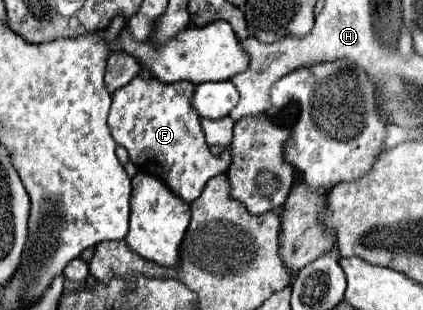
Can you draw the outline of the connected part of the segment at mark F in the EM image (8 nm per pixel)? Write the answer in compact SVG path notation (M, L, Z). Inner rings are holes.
M137 75L131 83L113 93L113 107L107 123L115 143L129 151L129 159L141 171L167 183L169 189L187 203L199 197L211 177L225 173L231 159L229 151L221 157L211 155L199 125L199 113L191 103L193 93L195 85L187 81L163 83L155 77Z

